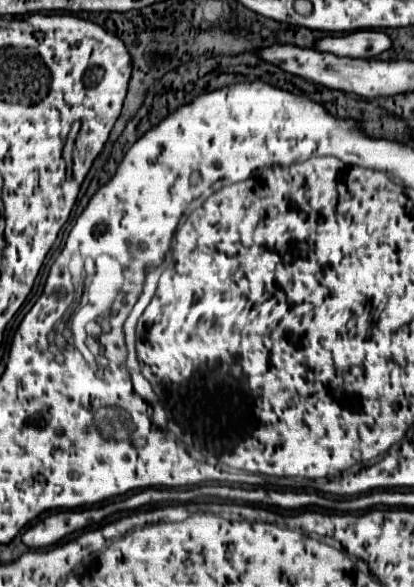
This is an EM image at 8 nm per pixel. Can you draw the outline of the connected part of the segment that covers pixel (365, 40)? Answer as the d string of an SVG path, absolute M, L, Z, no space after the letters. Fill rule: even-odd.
M373 29L353 31L343 37L325 37L317 43L317 47L323 51L335 53L339 57L353 57L353 59L379 57L383 51L389 51L391 45L393 41L387 33Z

